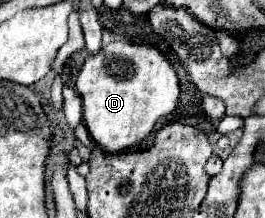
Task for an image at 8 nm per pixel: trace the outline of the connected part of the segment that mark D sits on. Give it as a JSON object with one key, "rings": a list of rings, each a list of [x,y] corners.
{"rings":[[[112,42],[96,56],[86,58],[76,80],[76,92],[82,98],[84,124],[94,142],[104,152],[118,154],[142,142],[160,118],[176,110],[180,84],[170,62],[154,46]]]}

